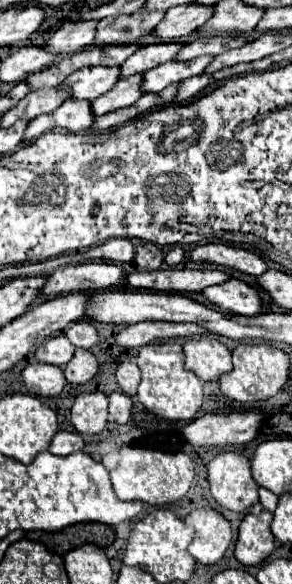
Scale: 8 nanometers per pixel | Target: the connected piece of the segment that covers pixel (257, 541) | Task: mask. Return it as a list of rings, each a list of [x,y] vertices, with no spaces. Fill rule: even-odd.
[[[262,511],[260,515],[248,513],[242,519],[234,549],[234,555],[242,565],[258,565],[274,551],[270,523],[272,523],[270,511]]]

